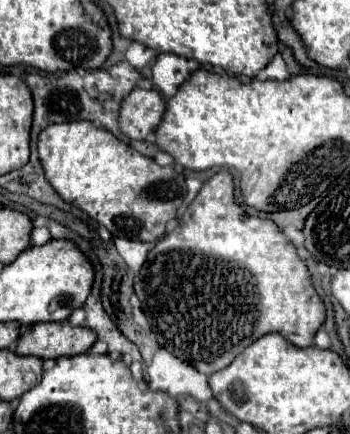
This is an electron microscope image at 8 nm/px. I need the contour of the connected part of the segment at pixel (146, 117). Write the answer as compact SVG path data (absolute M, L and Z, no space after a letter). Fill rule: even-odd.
M134 88L120 104L118 128L124 136L144 140L162 120L164 98L156 90Z

